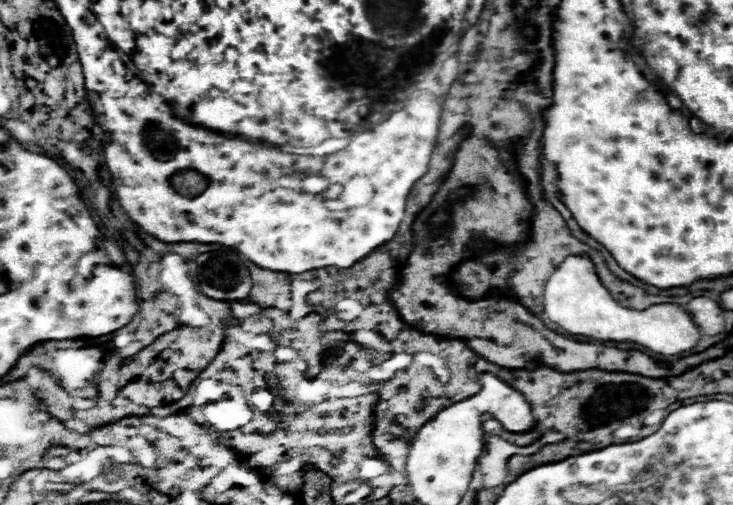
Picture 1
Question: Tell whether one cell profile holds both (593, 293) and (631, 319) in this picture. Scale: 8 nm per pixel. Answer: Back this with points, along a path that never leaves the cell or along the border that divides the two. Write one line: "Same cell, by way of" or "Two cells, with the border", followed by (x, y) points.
Same cell, by way of (611, 312)

